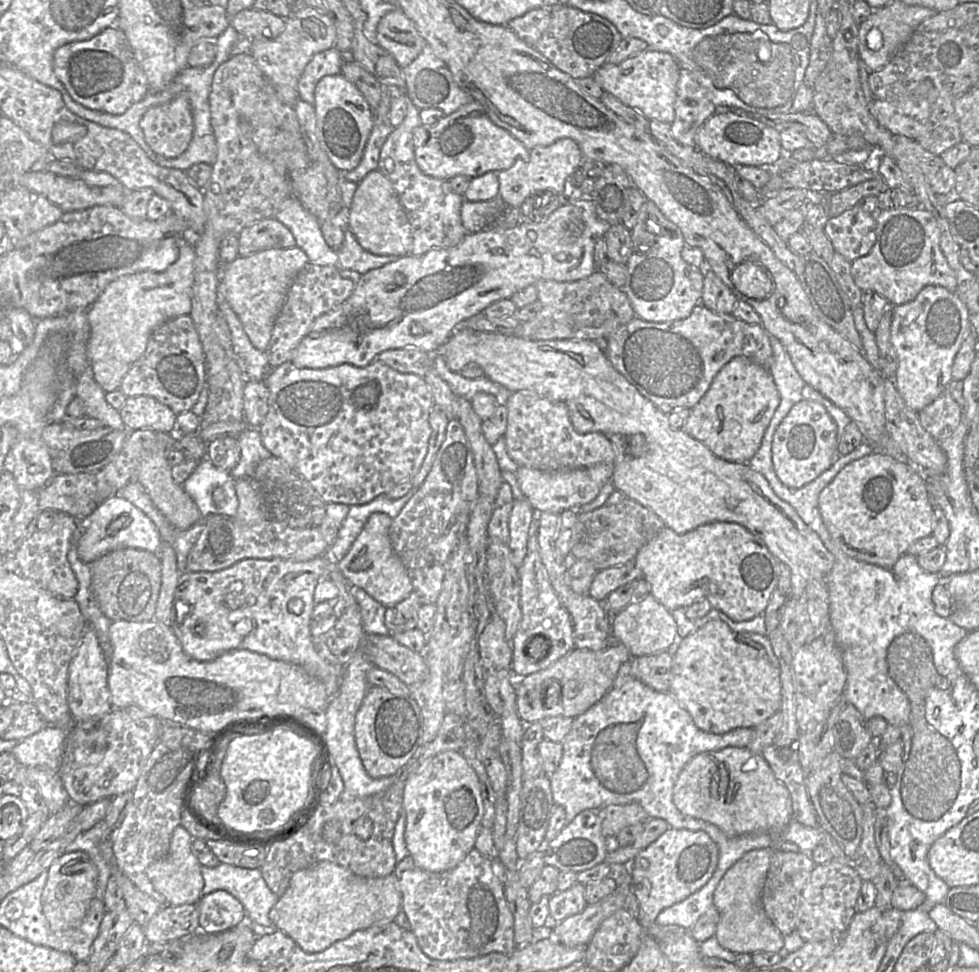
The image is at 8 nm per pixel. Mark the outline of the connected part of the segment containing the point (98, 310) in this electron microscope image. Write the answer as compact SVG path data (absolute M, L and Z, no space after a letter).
M182 240L178 247L179 258L168 269L160 272L143 271L122 276L108 284L96 302L88 309L90 336L86 343L87 358L95 381L107 393L121 390L123 379L133 364L145 353L149 339L156 330L168 321L191 313L196 250L194 244L187 240Z

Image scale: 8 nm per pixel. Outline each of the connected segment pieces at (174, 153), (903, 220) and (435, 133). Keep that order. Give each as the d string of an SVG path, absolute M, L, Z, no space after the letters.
M175 80L164 90L151 93L156 94L158 105L149 108L140 121L140 128L143 131L145 141L156 154L165 158L177 158L188 149L194 134L193 112L188 95L183 90L183 86Z
M922 207L898 208L877 211L876 241L871 251L852 262L851 274L856 285L863 291L874 291L883 296L891 306L913 301L928 285L937 285L956 293L957 280L940 248L940 227L934 215Z
M471 100L454 113L444 116L434 125L419 125L413 132L415 160L420 170L427 176L450 180L457 175L475 178L487 172L499 172L509 169L517 160L527 161L530 150L508 131L494 124L488 117L484 107Z

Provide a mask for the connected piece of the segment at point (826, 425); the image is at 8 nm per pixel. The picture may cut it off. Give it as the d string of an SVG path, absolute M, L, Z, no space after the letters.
M801 400L788 412L772 439L772 462L779 480L798 489L815 480L830 468L838 456L837 425L825 407L811 400Z

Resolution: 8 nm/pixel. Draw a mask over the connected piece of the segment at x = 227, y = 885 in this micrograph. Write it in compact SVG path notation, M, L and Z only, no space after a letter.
M220 863L218 866L212 868L202 866L201 872L204 879L202 895L208 895L217 890L227 891L237 898L244 906L248 923L257 930L273 929L273 923L270 920L269 913L280 897L269 889L260 868L247 869Z

